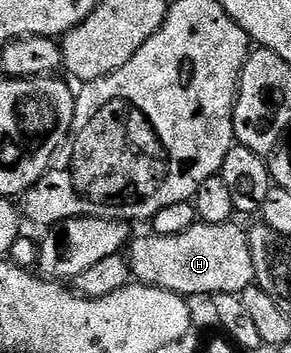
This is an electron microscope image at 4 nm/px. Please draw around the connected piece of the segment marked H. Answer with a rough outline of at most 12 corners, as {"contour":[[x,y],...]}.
{"contour":[[197,221],[133,238],[133,276],[176,295],[256,282],[248,231]]}

